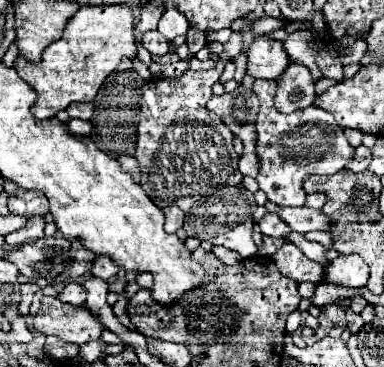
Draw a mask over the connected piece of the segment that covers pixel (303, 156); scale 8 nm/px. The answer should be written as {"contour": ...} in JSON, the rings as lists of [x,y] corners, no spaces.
{"contour":[[[257,79],[253,93],[259,97],[257,113],[257,155],[261,161],[261,171],[257,175],[259,189],[265,191],[267,199],[279,207],[299,207],[305,204],[306,193],[303,181],[307,175],[335,175],[345,169],[353,157],[353,147],[347,143],[341,127],[331,127],[331,113],[319,107],[307,107],[291,115],[283,115],[275,109],[273,97],[277,91],[275,81]]]}

